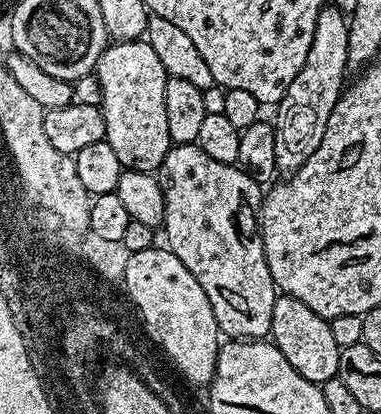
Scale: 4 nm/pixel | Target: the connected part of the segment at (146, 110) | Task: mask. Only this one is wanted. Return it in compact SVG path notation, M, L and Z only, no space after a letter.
M145 39L137 41L119 41L107 44L104 55L100 55L96 70L102 88L102 104L100 106L106 124L105 141L116 151L123 170L135 169L145 173L161 170L164 159L171 147L168 135L168 110L164 103L166 91L166 72L164 63L160 63L156 51L152 51L150 42Z

